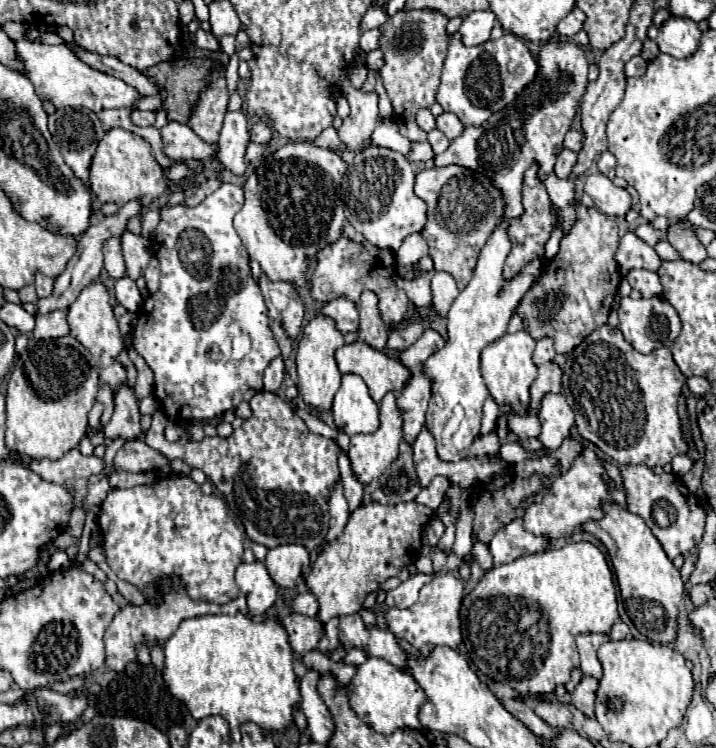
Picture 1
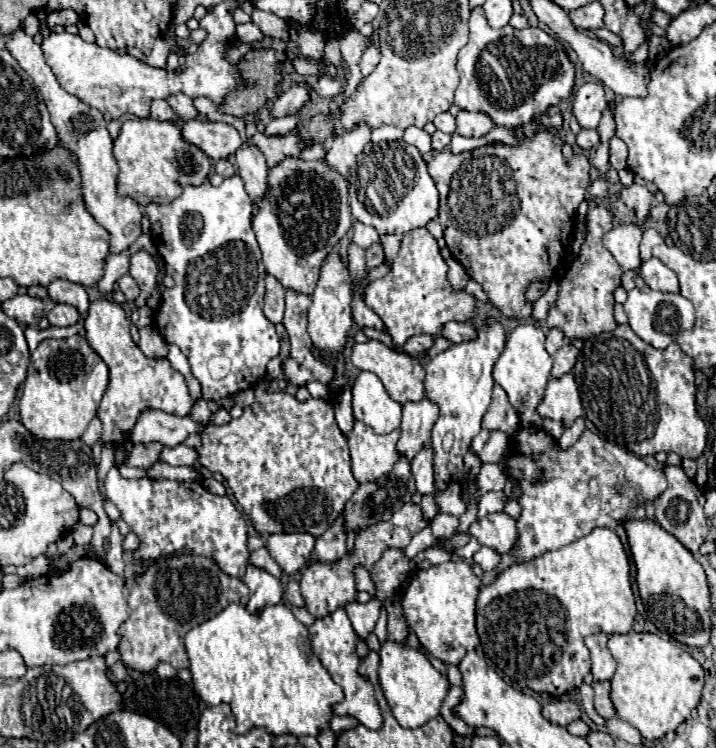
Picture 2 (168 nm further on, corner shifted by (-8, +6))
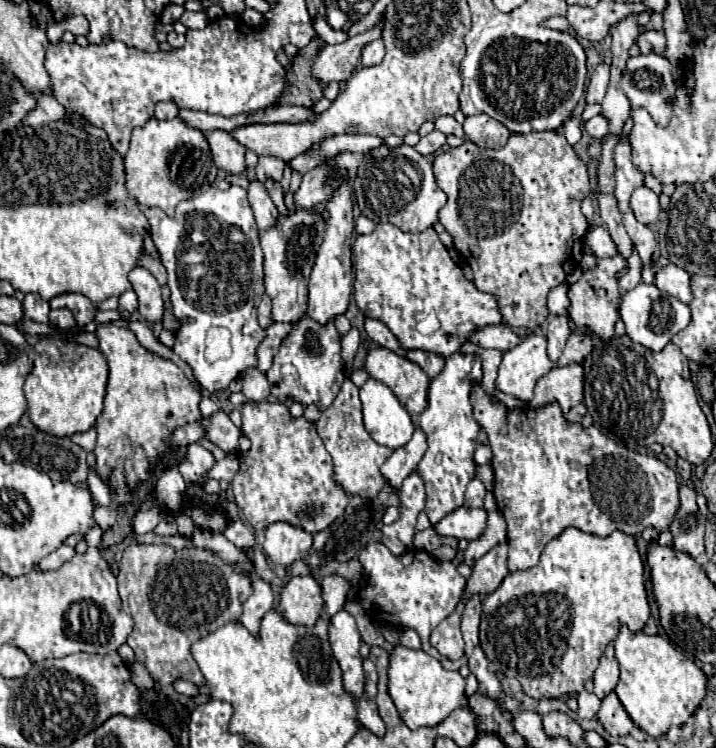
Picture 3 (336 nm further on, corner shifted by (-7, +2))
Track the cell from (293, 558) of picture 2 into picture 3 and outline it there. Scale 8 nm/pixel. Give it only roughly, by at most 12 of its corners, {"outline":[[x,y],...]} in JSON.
{"outline":[[277,521],[265,529],[263,549],[289,567],[307,555],[311,533]]}

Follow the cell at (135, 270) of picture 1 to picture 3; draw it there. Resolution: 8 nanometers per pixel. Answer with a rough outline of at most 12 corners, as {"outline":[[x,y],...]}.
{"outline":[[143,267],[129,273],[147,323],[163,319],[161,285]]}

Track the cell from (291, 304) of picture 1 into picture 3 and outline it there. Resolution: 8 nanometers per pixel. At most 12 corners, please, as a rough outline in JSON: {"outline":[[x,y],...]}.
{"outline":[[297,321],[271,395],[325,411],[345,381],[333,323]]}

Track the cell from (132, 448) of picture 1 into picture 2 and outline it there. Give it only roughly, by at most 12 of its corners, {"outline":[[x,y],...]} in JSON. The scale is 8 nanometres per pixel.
{"outline":[[186,445],[164,447],[160,461],[168,465],[194,465],[196,451]]}

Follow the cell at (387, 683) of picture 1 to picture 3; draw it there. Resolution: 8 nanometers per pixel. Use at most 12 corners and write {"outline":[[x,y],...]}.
{"outline":[[397,645],[389,693],[409,729],[467,705],[465,677]]}

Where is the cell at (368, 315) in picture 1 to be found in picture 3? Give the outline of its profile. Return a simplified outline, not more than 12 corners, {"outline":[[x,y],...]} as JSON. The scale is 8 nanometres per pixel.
{"outline":[[433,227],[357,235],[357,307],[449,357],[503,321]]}

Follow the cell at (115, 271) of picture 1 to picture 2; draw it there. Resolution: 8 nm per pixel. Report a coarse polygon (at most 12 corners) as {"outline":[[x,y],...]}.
{"outline":[[22,29],[6,49],[32,77],[110,253],[140,237],[140,205],[116,193],[118,165],[98,109],[66,93]]}

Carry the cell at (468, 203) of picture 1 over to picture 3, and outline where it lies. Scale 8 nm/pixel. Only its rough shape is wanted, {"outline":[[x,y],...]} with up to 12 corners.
{"outline":[[557,131],[433,161],[439,221],[535,331],[579,263],[587,165]]}

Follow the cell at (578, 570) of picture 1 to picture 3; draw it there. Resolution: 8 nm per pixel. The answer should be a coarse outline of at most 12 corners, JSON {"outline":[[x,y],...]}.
{"outline":[[567,527],[483,599],[533,699],[581,693],[651,615],[633,535]]}

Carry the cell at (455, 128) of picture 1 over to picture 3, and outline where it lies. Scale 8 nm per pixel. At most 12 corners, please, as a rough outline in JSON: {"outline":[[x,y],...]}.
{"outline":[[485,113],[467,117],[469,141],[501,149],[511,135],[503,123]]}

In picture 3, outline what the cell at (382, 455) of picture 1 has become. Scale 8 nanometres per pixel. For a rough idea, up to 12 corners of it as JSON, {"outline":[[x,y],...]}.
{"outline":[[347,377],[317,433],[333,481],[363,499],[383,489],[391,449],[363,427],[359,387]]}

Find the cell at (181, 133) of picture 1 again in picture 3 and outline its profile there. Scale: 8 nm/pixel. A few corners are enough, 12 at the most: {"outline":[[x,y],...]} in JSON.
{"outline":[[227,131],[207,133],[219,169],[245,171],[245,147]]}

